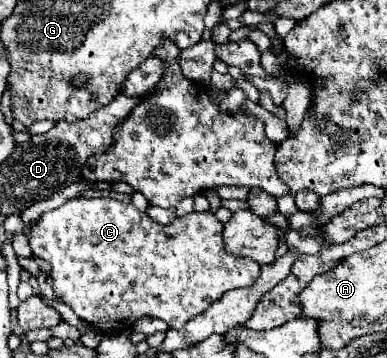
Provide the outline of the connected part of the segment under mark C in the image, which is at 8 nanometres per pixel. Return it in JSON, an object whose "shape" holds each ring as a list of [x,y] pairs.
{"shape":[[[73,197],[73,199],[69,199],[59,209],[43,213],[39,221],[27,225],[27,229],[25,229],[25,235],[29,237],[29,245],[33,249],[33,255],[45,259],[51,265],[53,289],[55,289],[57,299],[63,301],[65,305],[69,305],[73,309],[73,313],[81,321],[93,325],[97,331],[113,331],[113,325],[117,325],[119,329],[129,329],[139,317],[145,317],[145,315],[163,319],[171,329],[181,329],[191,317],[201,315],[203,311],[207,311],[207,307],[211,303],[219,301],[219,297],[223,297],[223,293],[227,293],[231,289],[241,289],[241,287],[251,285],[251,281],[255,281],[259,277],[259,265],[255,261],[247,259],[247,257],[231,257],[231,253],[227,253],[223,249],[223,235],[221,233],[223,233],[223,225],[219,223],[219,219],[213,213],[197,213],[197,211],[193,211],[193,213],[189,213],[185,217],[177,217],[173,223],[161,225],[161,223],[155,223],[145,211],[135,209],[133,203],[121,203],[121,201],[115,201],[115,199],[87,199],[87,197]]]}

